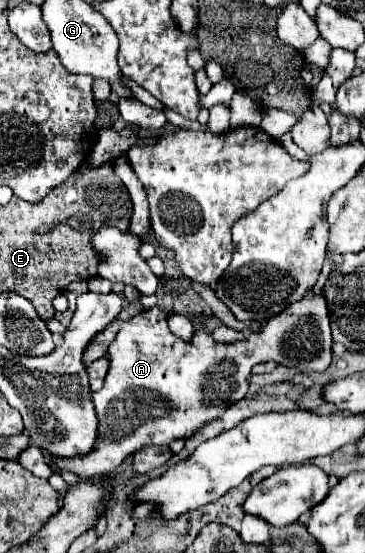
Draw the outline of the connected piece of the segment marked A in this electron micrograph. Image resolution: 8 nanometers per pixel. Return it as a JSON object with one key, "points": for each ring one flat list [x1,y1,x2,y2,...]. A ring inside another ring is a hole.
{"points":[[309,288,303,300,285,308,285,312,271,316,269,320,261,320,255,332,251,332,245,340,235,344,217,344,211,338,211,332,207,332,207,328,195,330,193,340,185,342,169,332,167,318,157,306,149,308,137,314,133,320,123,322,121,330,117,332,117,338,109,344,107,356,111,366,105,378,105,386,99,392,93,392,95,410,99,418,99,440,95,450,71,460,53,456,51,464,75,472,81,480,105,480,133,452,139,452,145,446,169,444,171,440,185,438,203,424,213,422,233,400,241,400,247,394,247,376,255,364,273,360,281,366,295,368,297,372,323,372,331,364,331,344,333,340,329,328,327,300,323,290,315,294,313,288]]}

